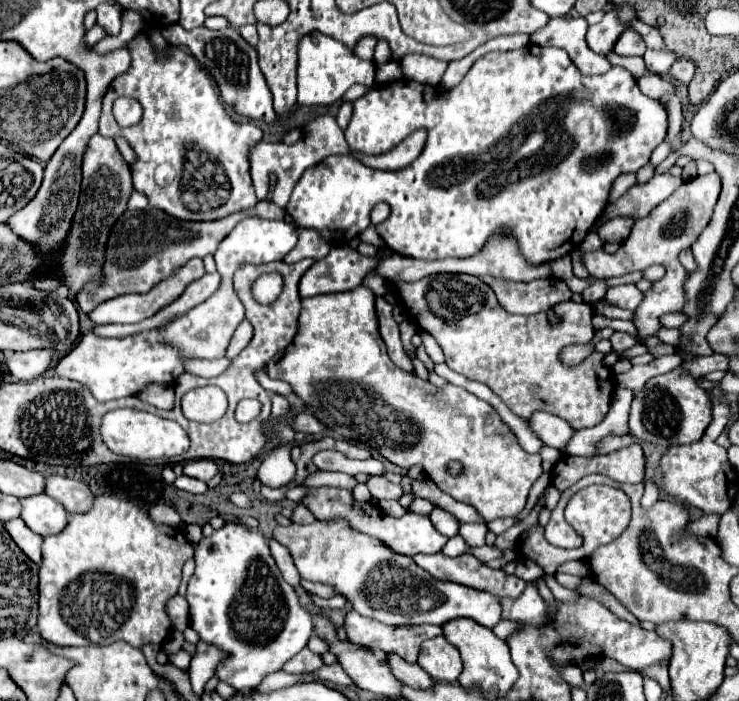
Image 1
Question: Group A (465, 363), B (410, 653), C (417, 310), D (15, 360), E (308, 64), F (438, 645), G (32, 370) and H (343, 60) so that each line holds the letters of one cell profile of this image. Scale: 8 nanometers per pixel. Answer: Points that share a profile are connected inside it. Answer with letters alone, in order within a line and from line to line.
A C
B
D G
E H
F

